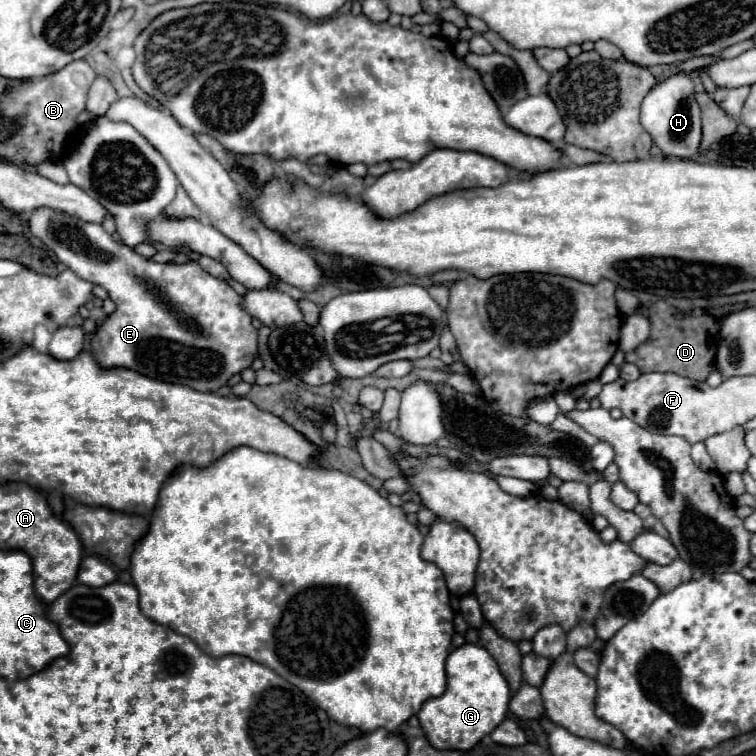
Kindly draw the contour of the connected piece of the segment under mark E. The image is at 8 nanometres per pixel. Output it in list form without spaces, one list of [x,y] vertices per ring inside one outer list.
[[[49,207],[31,211],[29,231],[39,237],[65,267],[73,269],[75,275],[105,287],[117,305],[99,325],[91,341],[91,351],[95,359],[99,357],[101,367],[127,367],[159,381],[187,385],[197,391],[213,391],[225,385],[231,375],[249,367],[257,357],[257,329],[251,325],[251,315],[241,307],[241,295],[225,281],[203,271],[195,261],[185,265],[151,263],[127,245],[113,241],[101,225],[83,223],[73,215],[63,215],[63,211],[51,211]]]

